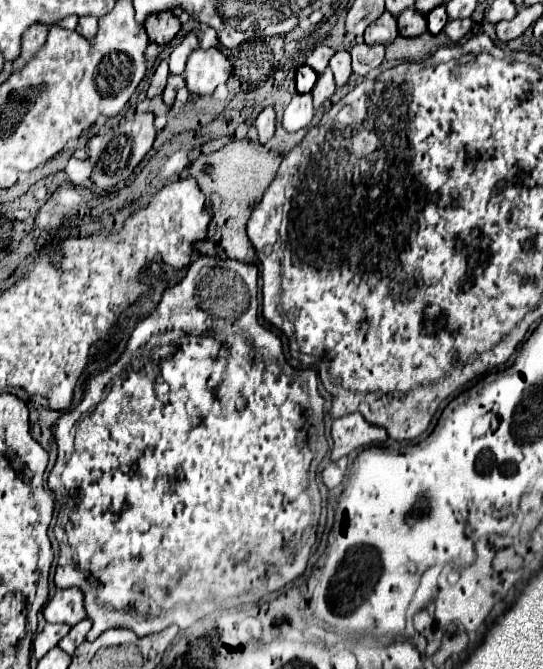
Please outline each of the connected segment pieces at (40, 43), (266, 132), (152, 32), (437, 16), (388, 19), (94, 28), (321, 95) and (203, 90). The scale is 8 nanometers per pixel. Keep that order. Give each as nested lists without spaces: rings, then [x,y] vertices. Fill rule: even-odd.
[[[36,25],[36,27],[28,29],[28,35],[24,35],[24,51],[12,63],[14,69],[22,69],[30,59],[34,59],[36,53],[44,47],[46,37],[48,37],[48,27],[44,27],[44,25]]]
[[[266,107],[260,111],[260,115],[256,117],[256,129],[258,129],[258,137],[260,137],[260,143],[266,143],[274,137],[276,133],[276,123],[274,123],[274,109],[272,107]]]
[[[164,11],[160,15],[150,15],[146,19],[146,23],[144,23],[144,29],[146,29],[146,33],[148,33],[148,37],[150,37],[152,43],[166,45],[180,31],[180,21],[172,13],[166,13]]]
[[[440,5],[440,7],[436,7],[434,11],[430,11],[430,13],[426,15],[426,21],[428,21],[428,31],[430,31],[432,35],[438,35],[438,33],[444,29],[444,25],[448,23],[446,7]]]
[[[384,11],[384,15],[380,19],[376,19],[376,23],[368,25],[368,31],[364,33],[364,41],[368,45],[390,45],[394,39],[398,37],[398,27],[396,27],[396,19]]]
[[[80,17],[80,23],[78,23],[76,31],[82,37],[86,37],[86,39],[96,37],[96,33],[98,33],[98,19],[96,17]]]
[[[326,69],[322,75],[318,75],[316,87],[312,89],[312,95],[314,95],[314,107],[320,109],[326,101],[330,101],[330,97],[334,95],[334,91],[336,91],[336,83],[334,83],[332,71]]]
[[[196,49],[186,63],[186,87],[192,95],[212,95],[218,85],[226,83],[230,71],[230,61],[218,49]]]

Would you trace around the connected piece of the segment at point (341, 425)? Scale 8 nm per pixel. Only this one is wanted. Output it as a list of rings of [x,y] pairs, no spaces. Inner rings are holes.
[[[350,413],[346,417],[340,417],[332,425],[332,461],[338,461],[340,457],[352,453],[356,447],[374,443],[374,441],[386,441],[388,433],[384,427],[376,427],[368,423],[360,413]]]

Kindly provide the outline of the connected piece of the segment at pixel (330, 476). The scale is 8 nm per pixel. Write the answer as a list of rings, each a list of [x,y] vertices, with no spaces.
[[[330,463],[326,469],[324,469],[324,473],[322,473],[322,479],[324,479],[324,483],[326,483],[326,487],[336,487],[336,485],[340,485],[342,483],[342,479],[344,479],[344,469],[342,467],[338,467],[338,463]]]

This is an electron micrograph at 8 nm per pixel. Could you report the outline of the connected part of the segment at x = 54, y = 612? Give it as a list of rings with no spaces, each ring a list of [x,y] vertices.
[[[58,589],[56,595],[44,607],[44,619],[48,623],[68,623],[74,627],[82,619],[86,619],[84,611],[84,595],[80,589]]]

